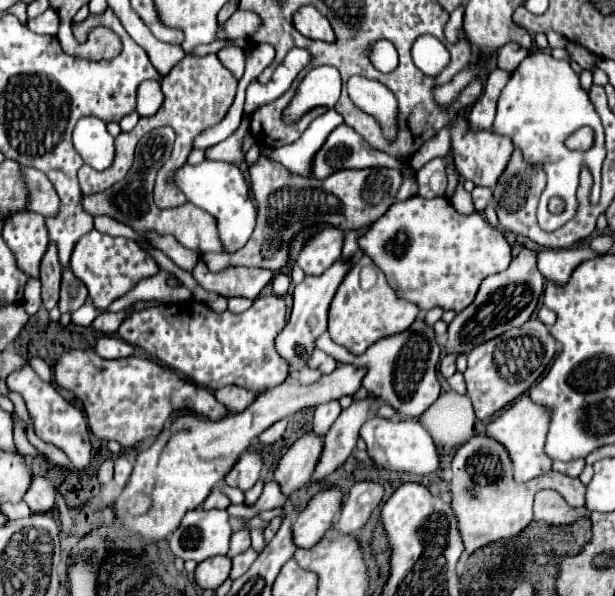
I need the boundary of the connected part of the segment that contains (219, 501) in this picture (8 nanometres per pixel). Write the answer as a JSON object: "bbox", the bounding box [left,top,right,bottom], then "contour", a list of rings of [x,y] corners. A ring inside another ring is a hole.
{"bbox":[202,489,230,509],"contour":[[[214,489],[214,491],[208,495],[208,499],[202,503],[202,509],[226,509],[228,505],[230,505],[228,497],[222,495],[218,489]]]}

